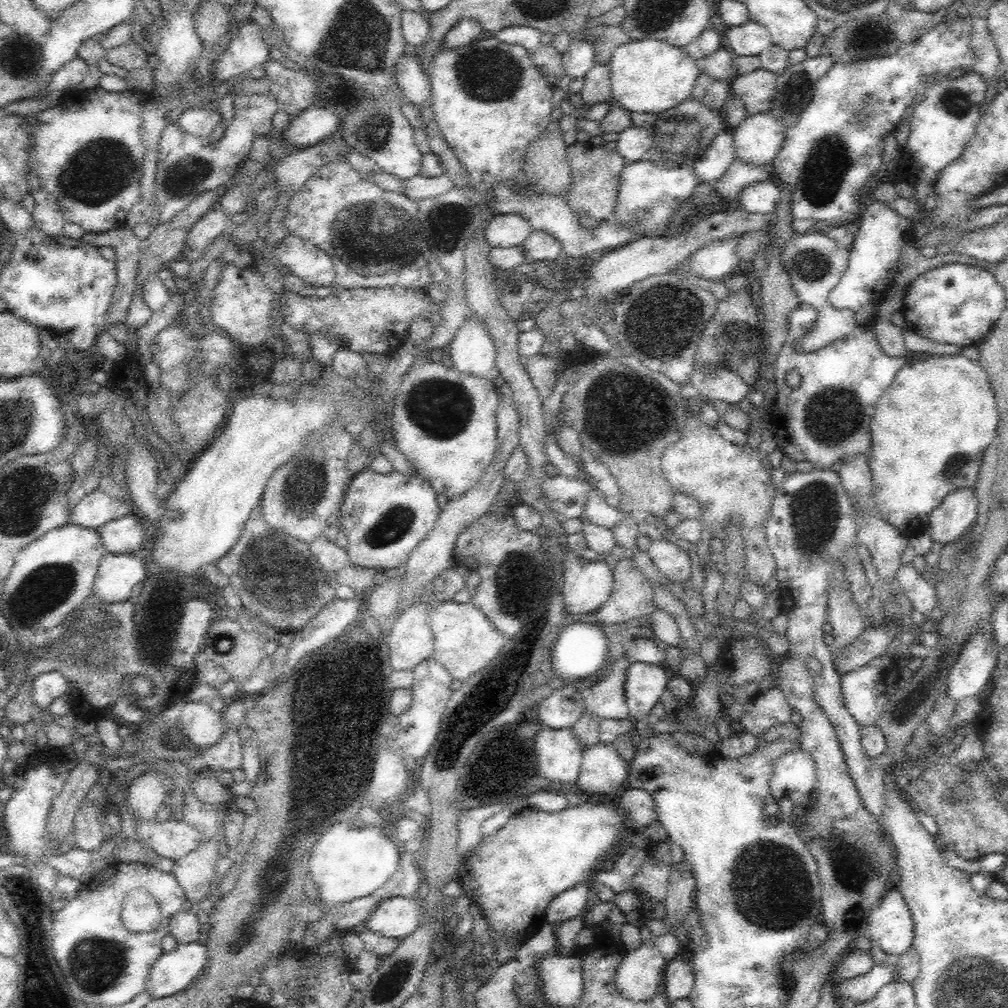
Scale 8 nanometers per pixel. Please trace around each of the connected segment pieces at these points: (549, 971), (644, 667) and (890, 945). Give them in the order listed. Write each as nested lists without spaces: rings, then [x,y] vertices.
[[[584,947],[569,956],[546,956],[538,962],[538,977],[542,981],[542,992],[550,1006],[576,1006],[580,1004],[584,990]]]
[[[631,662],[628,665],[624,690],[629,716],[634,722],[656,709],[667,682],[666,668],[662,664]]]
[[[897,889],[886,893],[879,908],[868,915],[867,921],[872,948],[879,948],[889,955],[899,955],[912,947],[914,921]]]

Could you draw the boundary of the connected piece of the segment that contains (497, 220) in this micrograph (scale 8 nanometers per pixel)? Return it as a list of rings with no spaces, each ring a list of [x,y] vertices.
[[[516,213],[493,214],[484,227],[488,244],[502,248],[521,246],[533,229],[523,216]]]

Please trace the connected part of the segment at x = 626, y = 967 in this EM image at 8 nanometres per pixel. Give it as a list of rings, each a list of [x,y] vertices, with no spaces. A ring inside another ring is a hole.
[[[644,943],[627,952],[615,974],[615,985],[620,994],[632,1002],[646,1002],[661,992],[663,972],[669,963],[652,944]]]

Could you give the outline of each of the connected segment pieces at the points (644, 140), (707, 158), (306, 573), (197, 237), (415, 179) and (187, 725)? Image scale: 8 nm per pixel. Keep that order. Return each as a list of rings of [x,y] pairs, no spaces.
[[[636,125],[618,133],[615,151],[628,163],[657,157],[650,130]]]
[[[730,129],[720,131],[704,149],[700,159],[693,162],[692,170],[700,183],[714,184],[734,162],[734,146]]]
[[[260,504],[248,517],[236,546],[230,548],[215,566],[222,574],[232,578],[230,586],[234,584],[240,592],[242,604],[249,612],[281,634],[294,634],[314,618],[328,601],[336,598],[335,589],[328,584],[330,576],[317,563],[309,543],[270,528]]]
[[[218,206],[212,208],[212,211],[206,212],[202,218],[188,230],[187,249],[206,250],[213,244],[214,238],[222,235],[226,229],[230,229],[232,214],[226,214]]]
[[[415,174],[412,178],[401,179],[403,193],[412,200],[429,199],[450,190],[453,182],[447,174],[434,178]]]
[[[188,701],[183,706],[177,727],[188,736],[192,744],[200,747],[216,744],[226,728],[221,708],[214,711],[209,703],[202,701]]]

